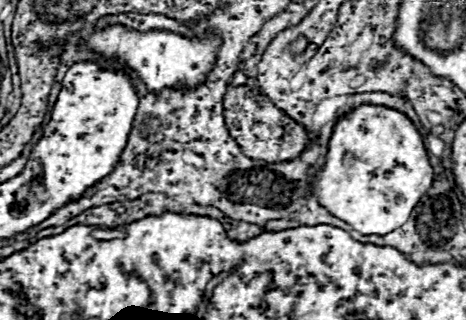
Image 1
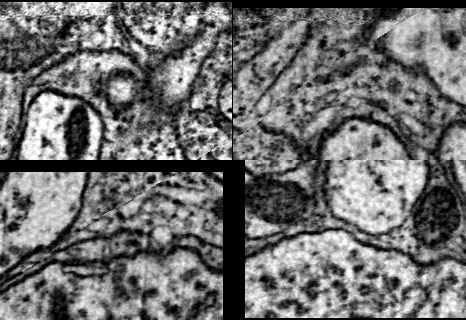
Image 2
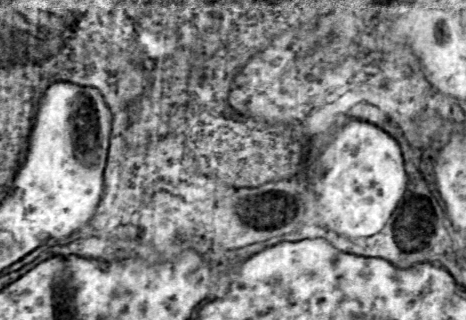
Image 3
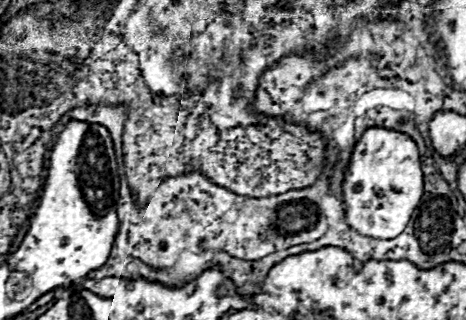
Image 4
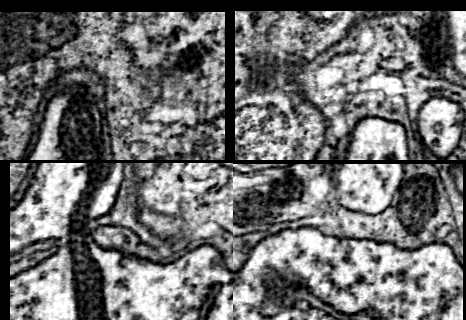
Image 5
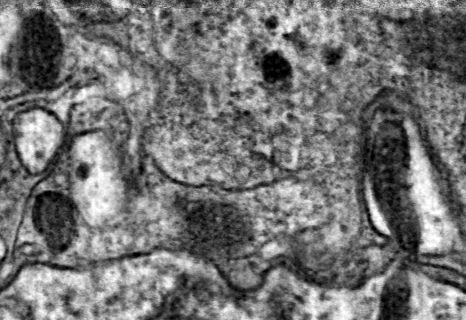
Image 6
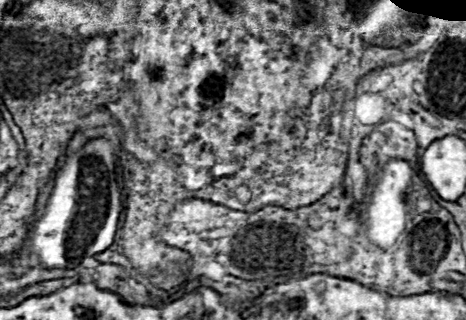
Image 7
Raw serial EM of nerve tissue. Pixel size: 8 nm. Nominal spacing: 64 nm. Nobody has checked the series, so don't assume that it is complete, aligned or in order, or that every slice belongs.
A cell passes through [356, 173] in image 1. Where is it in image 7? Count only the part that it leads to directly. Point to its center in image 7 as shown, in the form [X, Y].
[387, 216]

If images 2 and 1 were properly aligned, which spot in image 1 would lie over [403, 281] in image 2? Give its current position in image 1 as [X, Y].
[398, 281]

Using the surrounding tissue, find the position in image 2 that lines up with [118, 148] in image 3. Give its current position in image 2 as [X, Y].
[108, 155]

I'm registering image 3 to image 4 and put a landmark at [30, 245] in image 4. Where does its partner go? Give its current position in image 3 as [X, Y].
[16, 205]

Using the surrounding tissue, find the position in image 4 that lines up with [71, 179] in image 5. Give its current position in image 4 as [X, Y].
[67, 235]

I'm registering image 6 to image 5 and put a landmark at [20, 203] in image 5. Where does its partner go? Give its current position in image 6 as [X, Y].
[463, 220]

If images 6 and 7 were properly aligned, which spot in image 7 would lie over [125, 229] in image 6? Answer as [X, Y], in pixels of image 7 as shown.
[358, 253]

